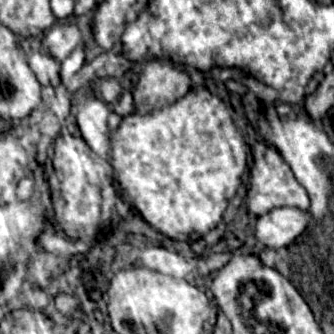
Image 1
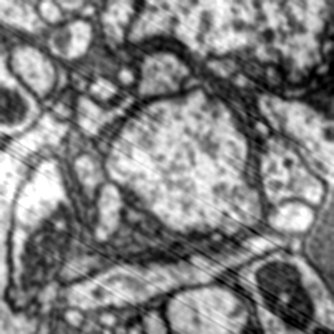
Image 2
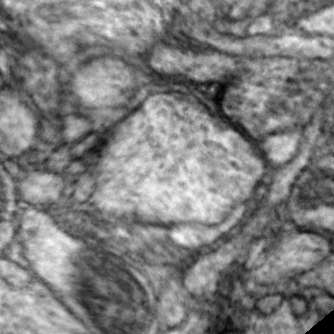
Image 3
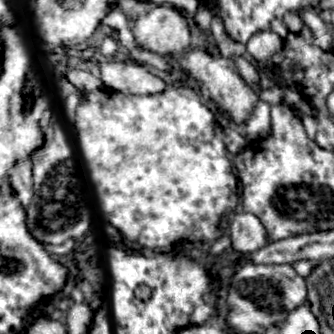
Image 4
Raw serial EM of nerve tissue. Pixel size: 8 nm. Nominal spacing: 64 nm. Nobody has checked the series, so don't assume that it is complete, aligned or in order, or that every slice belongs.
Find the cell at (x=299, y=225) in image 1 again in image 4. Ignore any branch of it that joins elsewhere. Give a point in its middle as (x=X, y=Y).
(x=249, y=237)

